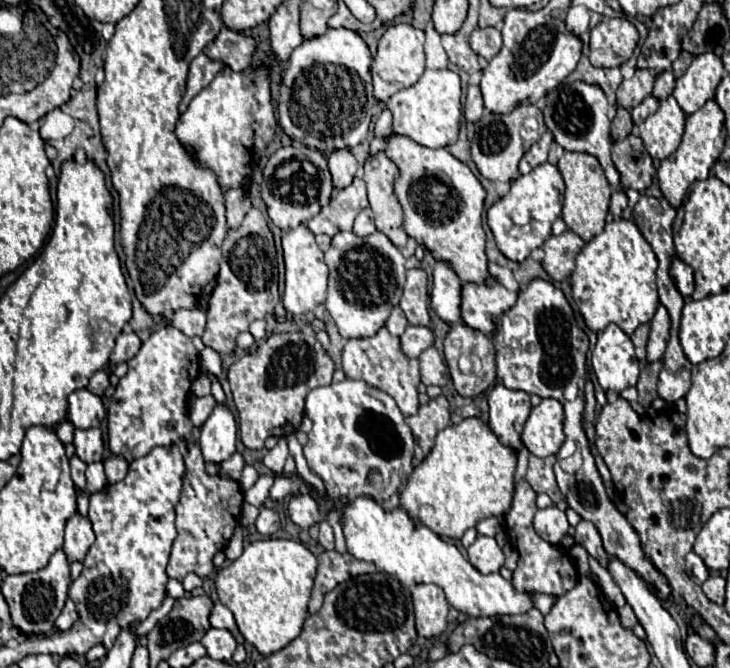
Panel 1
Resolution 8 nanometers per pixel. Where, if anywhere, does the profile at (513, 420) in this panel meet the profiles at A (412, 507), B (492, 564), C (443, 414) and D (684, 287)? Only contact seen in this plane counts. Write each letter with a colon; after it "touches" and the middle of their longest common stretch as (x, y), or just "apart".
A: touches (498, 438)
B: apart
C: apart
D: apart

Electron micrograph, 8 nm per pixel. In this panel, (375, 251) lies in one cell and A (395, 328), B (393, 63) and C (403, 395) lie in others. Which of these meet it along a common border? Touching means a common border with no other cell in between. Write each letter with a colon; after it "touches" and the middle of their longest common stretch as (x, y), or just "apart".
A: touches (390, 314)
B: apart
C: touches (364, 336)

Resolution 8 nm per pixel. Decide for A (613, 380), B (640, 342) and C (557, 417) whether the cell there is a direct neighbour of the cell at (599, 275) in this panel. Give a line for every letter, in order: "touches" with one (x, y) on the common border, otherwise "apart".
A: touches (617, 326)
B: touches (637, 327)
C: apart

